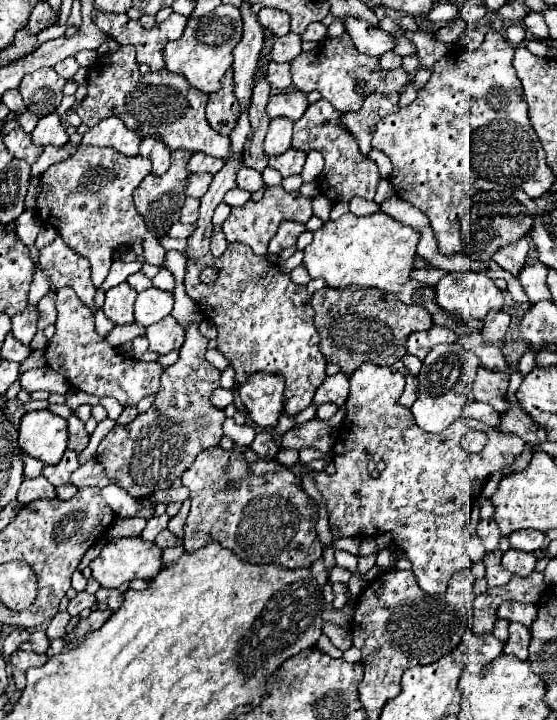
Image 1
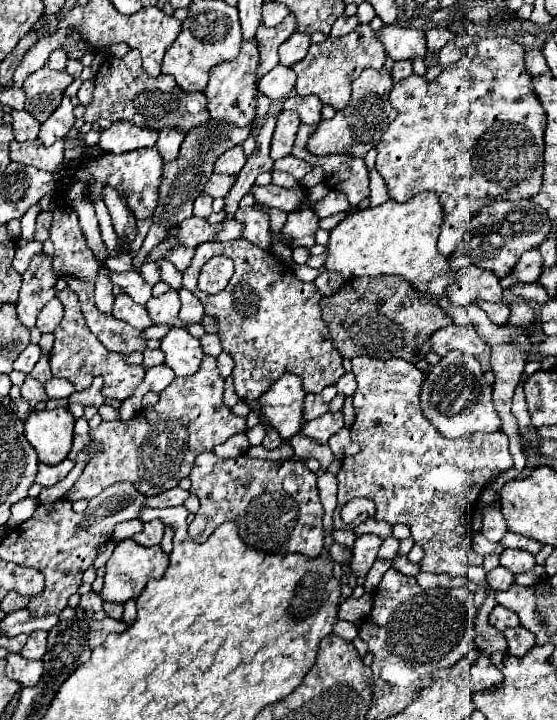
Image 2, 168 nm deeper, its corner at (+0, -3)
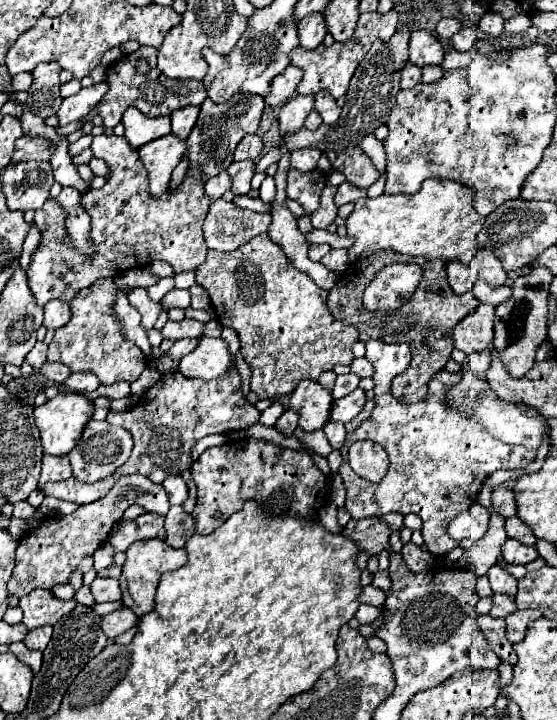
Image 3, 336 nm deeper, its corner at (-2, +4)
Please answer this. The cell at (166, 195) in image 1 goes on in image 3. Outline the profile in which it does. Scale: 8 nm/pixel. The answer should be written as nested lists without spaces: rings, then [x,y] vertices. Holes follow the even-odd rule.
[[[236,94],[234,100],[224,104],[214,104],[212,100],[204,100],[200,106],[200,116],[186,140],[186,160],[194,168],[200,168],[200,182],[204,184],[218,172],[222,172],[232,162],[232,152],[238,142],[246,134],[254,134],[260,124],[260,116],[264,110],[264,100],[260,96],[244,96]]]

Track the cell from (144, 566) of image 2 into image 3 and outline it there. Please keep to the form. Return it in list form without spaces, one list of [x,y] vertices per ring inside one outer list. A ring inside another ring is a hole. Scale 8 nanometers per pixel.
[[[160,538],[138,540],[136,544],[132,544],[126,552],[126,562],[122,566],[122,576],[118,578],[120,590],[122,590],[122,604],[126,608],[132,608],[132,612],[136,612],[136,616],[148,614],[154,606],[154,594],[156,594],[156,586],[158,586],[160,576],[164,572],[178,570],[184,562],[186,562],[186,550],[184,548],[176,550]]]

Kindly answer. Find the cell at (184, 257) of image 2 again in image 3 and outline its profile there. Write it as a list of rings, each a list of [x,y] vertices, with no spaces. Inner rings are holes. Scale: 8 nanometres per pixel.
[[[94,136],[90,150],[112,170],[112,178],[104,188],[88,190],[80,200],[92,218],[90,234],[96,254],[92,260],[86,260],[68,244],[70,238],[64,230],[64,210],[56,200],[48,198],[34,216],[34,222],[42,232],[42,242],[32,254],[32,262],[26,270],[28,286],[40,308],[54,298],[68,302],[78,290],[88,288],[98,278],[112,278],[128,268],[146,268],[154,260],[170,262],[176,272],[196,270],[206,260],[208,246],[202,236],[202,222],[212,200],[204,196],[204,186],[196,180],[200,176],[198,168],[190,168],[176,190],[168,190],[160,200],[154,200],[148,194],[146,168],[138,158],[136,148],[132,148],[124,136]]]

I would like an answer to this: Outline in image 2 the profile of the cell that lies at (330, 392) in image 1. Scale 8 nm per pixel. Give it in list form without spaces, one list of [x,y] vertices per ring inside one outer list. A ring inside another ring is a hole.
[[[354,373],[342,375],[342,377],[336,381],[336,387],[338,387],[338,391],[344,393],[344,395],[354,395],[354,391],[356,391],[356,379],[354,379]]]

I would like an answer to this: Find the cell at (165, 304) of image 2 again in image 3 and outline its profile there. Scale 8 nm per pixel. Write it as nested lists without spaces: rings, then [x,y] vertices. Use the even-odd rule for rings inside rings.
[[[170,290],[162,300],[160,300],[162,308],[170,310],[170,308],[188,308],[190,306],[190,292],[188,290]]]

